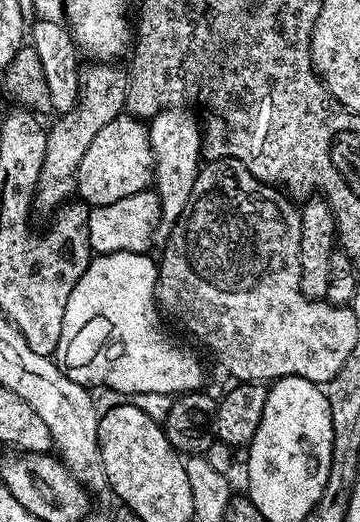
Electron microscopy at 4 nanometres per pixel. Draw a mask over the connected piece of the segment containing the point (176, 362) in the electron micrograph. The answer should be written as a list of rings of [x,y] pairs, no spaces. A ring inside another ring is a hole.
[[[121,250],[111,254],[91,257],[90,267],[76,280],[76,288],[68,296],[68,308],[64,308],[64,324],[56,361],[68,380],[87,388],[106,387],[118,393],[164,393],[181,396],[203,389],[206,374],[202,362],[186,346],[173,342],[162,327],[156,291],[158,288],[159,263],[150,259],[149,253],[137,254]]]

